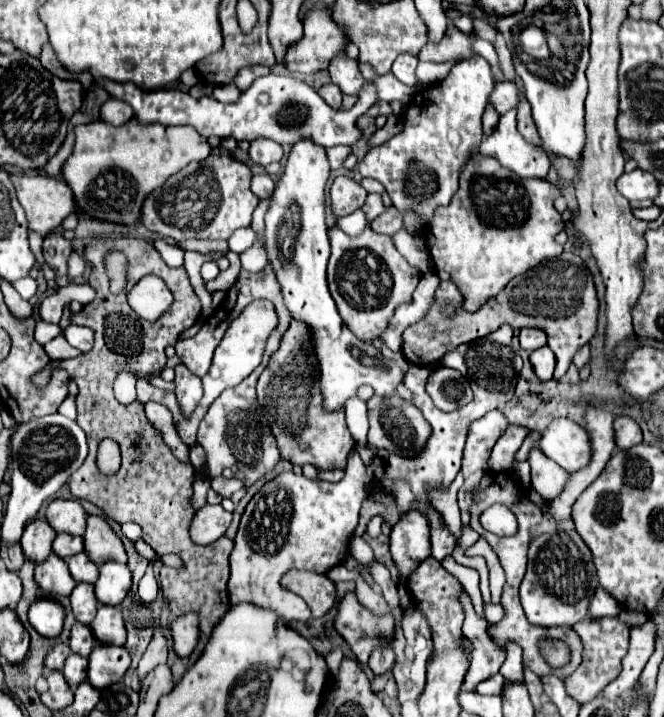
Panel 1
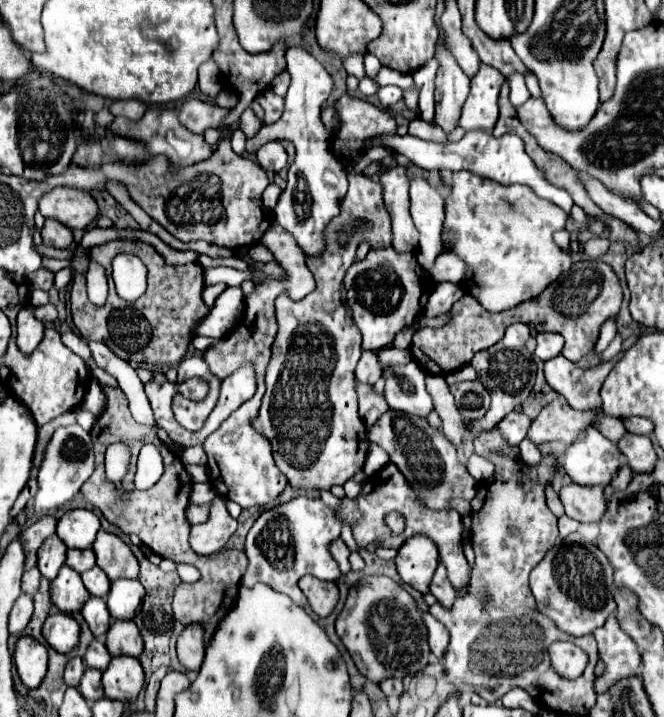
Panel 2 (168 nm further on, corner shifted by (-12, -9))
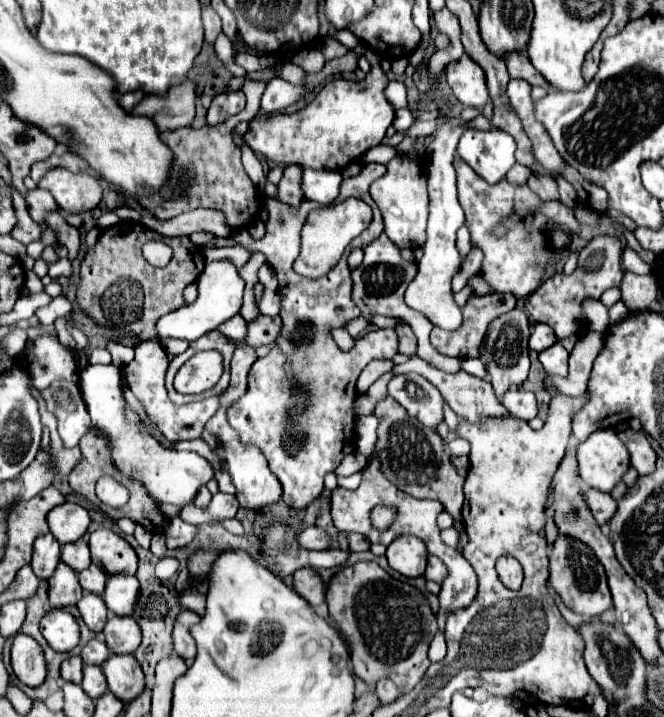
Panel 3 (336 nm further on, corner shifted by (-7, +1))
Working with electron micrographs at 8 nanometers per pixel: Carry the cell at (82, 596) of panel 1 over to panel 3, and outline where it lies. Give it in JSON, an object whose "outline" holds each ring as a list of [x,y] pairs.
{"outline":[[[85,593],[81,597],[81,601],[77,603],[77,609],[85,621],[85,625],[99,633],[103,631],[103,625],[107,621],[107,607],[105,607],[105,601],[101,599],[101,595],[95,595],[95,593]]]}

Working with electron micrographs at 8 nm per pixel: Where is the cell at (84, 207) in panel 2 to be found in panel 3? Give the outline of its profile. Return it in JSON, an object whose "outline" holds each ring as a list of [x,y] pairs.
{"outline":[[[51,169],[37,187],[47,189],[65,213],[89,213],[101,201],[101,183],[87,173],[71,173],[67,169]]]}

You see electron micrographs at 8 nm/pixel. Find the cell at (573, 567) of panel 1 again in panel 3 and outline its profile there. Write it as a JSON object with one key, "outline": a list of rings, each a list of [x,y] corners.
{"outline":[[[559,535],[553,543],[551,555],[549,555],[549,587],[561,597],[563,605],[579,615],[585,617],[599,617],[607,609],[611,609],[611,593],[607,587],[607,577],[601,561],[595,557],[595,553],[585,545],[583,541]]]}

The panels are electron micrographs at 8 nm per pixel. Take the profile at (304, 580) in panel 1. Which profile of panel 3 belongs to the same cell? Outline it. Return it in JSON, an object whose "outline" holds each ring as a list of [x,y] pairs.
{"outline":[[[299,569],[293,573],[293,587],[303,599],[307,599],[311,605],[319,605],[325,601],[325,585],[321,575],[315,569]]]}

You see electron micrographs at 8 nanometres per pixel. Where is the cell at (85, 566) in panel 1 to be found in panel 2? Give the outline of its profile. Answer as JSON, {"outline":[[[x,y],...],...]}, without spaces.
{"outline":[[[94,567],[86,573],[82,573],[82,581],[84,581],[84,587],[90,591],[90,595],[94,595],[94,597],[106,597],[108,595],[110,579],[106,577],[106,573],[100,567]]]}

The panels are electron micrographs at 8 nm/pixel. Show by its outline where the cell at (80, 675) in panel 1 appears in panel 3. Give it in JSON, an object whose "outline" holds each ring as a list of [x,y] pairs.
{"outline":[[[85,665],[83,667],[83,683],[81,683],[81,687],[91,699],[97,699],[107,691],[107,681],[105,681],[103,671],[101,671],[99,665]]]}

